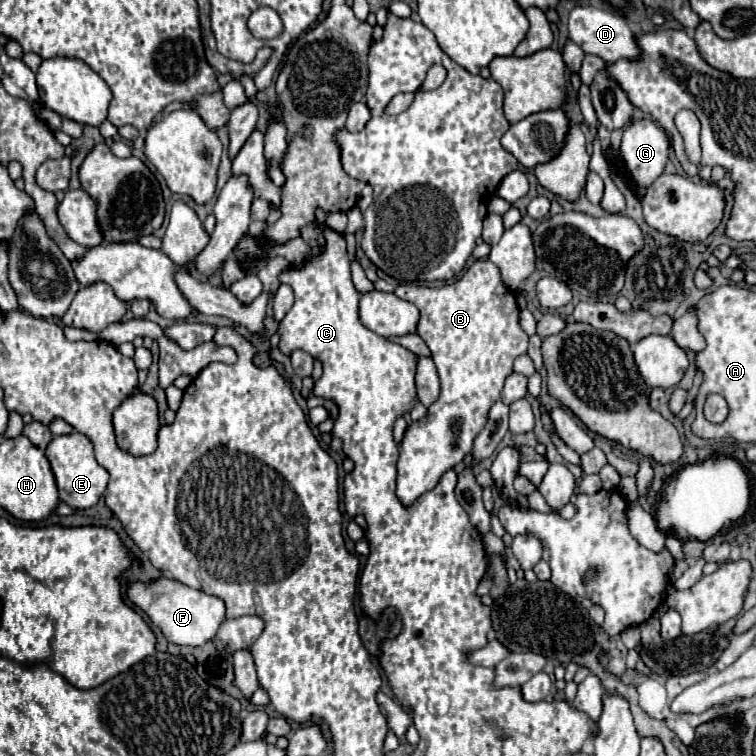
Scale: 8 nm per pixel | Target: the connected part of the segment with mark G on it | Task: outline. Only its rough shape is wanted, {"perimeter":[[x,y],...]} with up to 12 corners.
{"perimeter":[[651,119],[631,121],[621,157],[639,189],[669,161],[671,141]]}

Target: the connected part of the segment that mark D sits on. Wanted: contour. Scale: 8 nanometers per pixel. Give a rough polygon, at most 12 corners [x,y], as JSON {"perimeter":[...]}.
{"perimeter":[[591,5],[569,15],[569,39],[605,63],[641,57],[625,17]]}

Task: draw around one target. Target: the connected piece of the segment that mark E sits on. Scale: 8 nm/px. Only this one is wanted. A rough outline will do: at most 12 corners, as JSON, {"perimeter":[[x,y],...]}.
{"perimeter":[[83,433],[47,445],[59,499],[89,509],[109,473]]}

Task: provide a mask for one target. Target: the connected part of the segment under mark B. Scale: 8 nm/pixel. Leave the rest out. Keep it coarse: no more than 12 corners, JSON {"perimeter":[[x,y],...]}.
{"perimeter":[[477,259],[401,283],[441,383],[399,445],[411,505],[469,453],[527,353],[515,293]]}

